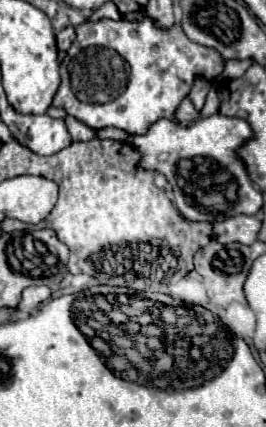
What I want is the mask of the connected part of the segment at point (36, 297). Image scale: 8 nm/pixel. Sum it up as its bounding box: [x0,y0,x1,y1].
[18,287,52,313]

